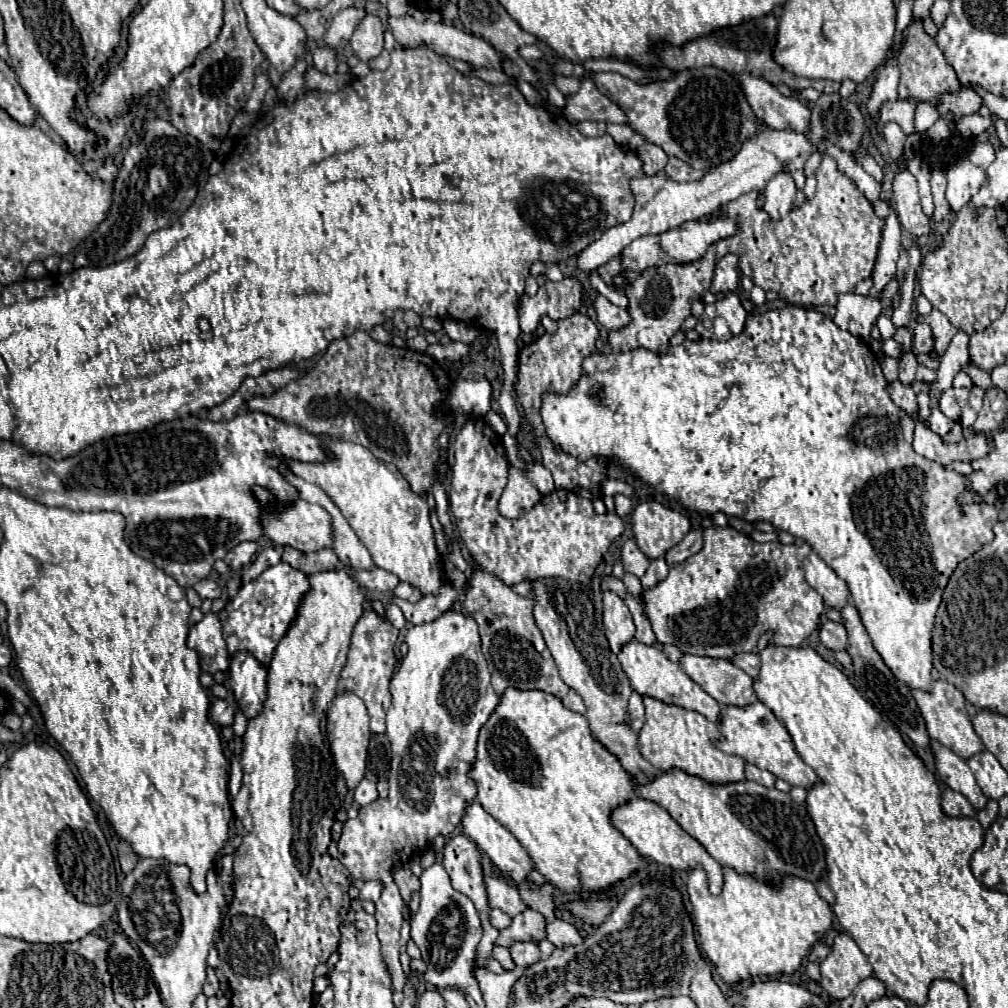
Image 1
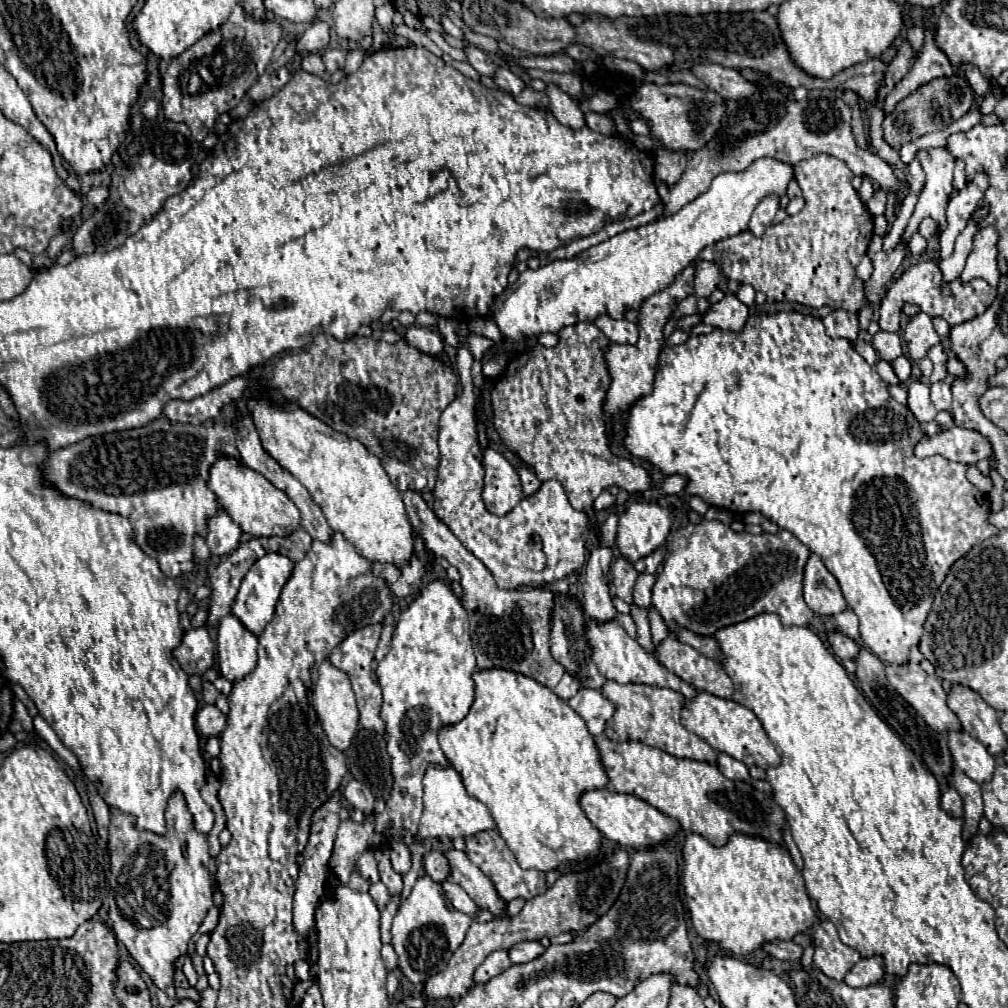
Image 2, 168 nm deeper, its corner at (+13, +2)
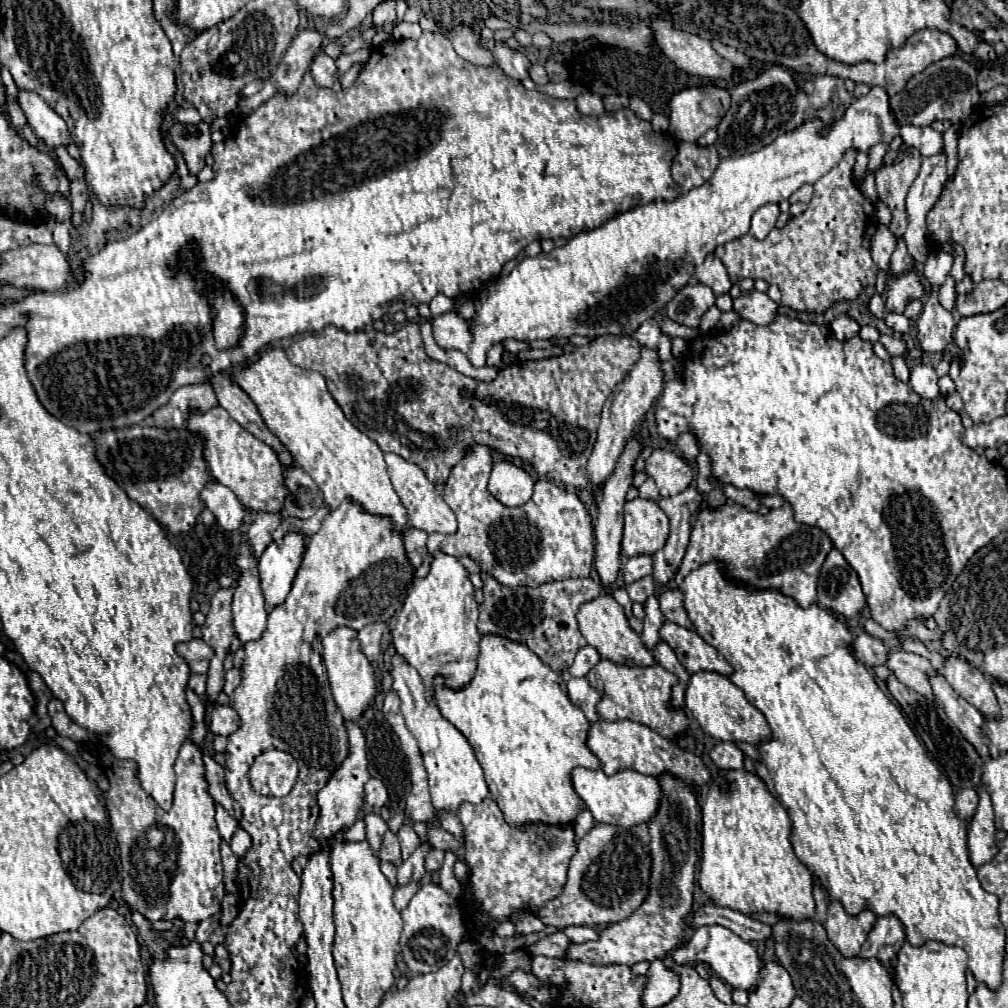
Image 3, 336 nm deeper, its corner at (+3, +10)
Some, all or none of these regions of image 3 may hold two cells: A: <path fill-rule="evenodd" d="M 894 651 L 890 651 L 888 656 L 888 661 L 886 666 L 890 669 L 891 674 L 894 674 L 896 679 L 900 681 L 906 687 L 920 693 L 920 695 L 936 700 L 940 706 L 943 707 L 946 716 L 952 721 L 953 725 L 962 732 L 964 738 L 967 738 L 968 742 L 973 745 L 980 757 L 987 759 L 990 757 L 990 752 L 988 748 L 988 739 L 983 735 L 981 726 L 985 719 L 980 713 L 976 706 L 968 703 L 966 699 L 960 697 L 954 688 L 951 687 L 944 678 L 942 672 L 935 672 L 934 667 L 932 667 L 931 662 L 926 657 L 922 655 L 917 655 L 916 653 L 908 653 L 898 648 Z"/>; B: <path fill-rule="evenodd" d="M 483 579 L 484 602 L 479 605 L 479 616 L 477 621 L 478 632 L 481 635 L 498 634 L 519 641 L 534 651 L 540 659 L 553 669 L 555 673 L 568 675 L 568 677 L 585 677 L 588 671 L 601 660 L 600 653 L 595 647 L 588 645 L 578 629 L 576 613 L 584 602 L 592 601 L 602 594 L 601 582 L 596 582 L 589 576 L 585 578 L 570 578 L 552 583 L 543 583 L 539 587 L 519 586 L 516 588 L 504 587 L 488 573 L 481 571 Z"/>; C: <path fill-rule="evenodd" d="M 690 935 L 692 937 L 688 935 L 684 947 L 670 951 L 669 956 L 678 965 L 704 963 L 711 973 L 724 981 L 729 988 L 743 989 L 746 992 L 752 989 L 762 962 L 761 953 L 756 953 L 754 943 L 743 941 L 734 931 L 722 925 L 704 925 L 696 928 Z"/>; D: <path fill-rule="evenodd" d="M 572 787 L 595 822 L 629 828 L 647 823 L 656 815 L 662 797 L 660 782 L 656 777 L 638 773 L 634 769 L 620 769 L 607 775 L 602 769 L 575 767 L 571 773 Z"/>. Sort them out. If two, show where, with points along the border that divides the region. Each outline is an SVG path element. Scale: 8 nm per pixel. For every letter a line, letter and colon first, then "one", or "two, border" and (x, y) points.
A: two, border (935, 673), (928, 679), (932, 696), (935, 699)
B: two, border (587, 644), (575, 655), (567, 670), (568, 674)
C: one
D: one

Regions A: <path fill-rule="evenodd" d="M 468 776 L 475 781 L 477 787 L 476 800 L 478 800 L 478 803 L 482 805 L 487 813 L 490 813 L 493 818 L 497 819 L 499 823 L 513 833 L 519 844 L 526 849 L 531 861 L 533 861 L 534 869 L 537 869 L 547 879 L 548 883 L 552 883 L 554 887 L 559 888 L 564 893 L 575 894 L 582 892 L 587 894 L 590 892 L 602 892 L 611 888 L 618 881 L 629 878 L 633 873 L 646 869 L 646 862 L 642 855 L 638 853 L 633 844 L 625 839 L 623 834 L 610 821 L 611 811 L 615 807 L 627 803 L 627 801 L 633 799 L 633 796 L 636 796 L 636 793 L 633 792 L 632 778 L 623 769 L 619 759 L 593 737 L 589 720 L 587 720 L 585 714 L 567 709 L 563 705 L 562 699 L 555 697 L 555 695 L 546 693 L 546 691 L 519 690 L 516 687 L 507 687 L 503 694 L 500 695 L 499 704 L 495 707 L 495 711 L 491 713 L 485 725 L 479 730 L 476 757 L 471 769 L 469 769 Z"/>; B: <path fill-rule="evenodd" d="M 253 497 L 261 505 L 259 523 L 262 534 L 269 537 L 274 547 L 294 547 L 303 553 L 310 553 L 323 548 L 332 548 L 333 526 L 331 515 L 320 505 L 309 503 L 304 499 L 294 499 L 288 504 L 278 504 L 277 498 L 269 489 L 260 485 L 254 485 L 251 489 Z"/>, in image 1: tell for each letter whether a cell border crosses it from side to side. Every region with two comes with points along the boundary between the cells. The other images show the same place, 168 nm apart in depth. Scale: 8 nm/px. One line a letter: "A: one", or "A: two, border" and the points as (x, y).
A: one
B: one

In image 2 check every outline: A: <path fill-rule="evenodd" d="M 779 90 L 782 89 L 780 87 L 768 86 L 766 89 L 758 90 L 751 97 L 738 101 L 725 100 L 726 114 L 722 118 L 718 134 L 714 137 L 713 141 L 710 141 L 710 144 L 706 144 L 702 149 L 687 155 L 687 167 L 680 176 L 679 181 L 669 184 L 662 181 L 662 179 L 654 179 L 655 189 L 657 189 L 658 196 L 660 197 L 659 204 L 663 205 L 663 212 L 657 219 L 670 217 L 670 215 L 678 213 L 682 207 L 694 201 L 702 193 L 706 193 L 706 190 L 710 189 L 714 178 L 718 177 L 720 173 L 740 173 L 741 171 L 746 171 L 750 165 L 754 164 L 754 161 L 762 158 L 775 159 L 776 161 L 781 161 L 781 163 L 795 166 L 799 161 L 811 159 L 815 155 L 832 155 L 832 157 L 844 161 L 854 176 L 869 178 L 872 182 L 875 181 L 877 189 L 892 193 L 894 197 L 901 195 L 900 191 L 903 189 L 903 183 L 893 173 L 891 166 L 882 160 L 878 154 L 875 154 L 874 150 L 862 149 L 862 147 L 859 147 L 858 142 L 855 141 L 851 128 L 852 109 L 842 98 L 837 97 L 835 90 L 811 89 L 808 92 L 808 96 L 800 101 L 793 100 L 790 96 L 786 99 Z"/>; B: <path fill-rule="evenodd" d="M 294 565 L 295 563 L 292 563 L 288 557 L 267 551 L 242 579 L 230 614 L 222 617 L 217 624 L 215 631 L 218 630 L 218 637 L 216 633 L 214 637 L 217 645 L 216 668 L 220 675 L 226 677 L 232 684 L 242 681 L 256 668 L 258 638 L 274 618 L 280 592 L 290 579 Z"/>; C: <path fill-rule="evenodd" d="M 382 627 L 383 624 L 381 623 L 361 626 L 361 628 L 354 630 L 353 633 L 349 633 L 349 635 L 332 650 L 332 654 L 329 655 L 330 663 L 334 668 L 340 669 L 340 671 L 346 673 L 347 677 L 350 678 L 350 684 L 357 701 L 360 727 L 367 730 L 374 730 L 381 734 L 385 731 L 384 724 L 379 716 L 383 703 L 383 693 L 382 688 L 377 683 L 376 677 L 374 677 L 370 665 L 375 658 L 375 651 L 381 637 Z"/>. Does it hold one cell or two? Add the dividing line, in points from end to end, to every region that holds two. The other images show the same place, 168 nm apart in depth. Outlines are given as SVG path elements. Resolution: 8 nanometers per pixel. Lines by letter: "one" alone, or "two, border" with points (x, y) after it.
A: one
B: two, border (230, 614), (244, 626), (257, 638)
C: one

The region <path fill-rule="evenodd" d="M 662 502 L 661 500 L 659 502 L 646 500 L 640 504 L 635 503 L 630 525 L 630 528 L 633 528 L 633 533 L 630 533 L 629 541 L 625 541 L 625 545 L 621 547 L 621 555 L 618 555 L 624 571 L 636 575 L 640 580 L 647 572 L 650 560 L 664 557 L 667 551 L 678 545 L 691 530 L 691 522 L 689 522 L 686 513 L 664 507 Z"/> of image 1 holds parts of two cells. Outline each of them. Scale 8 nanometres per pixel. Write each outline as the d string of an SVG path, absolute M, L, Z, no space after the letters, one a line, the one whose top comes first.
M646 500L646 502L640 504L635 503L634 510L631 513L630 528L633 528L633 533L630 533L630 535L637 542L637 547L649 560L664 557L667 551L678 545L688 531L691 530L691 522L689 522L686 513L664 507L662 502L661 500L659 502Z
M631 536L628 538L629 541L625 541L625 545L621 547L621 555L618 555L618 558L621 560L625 572L630 572L641 580L641 577L647 572L650 560L637 547L634 538Z

